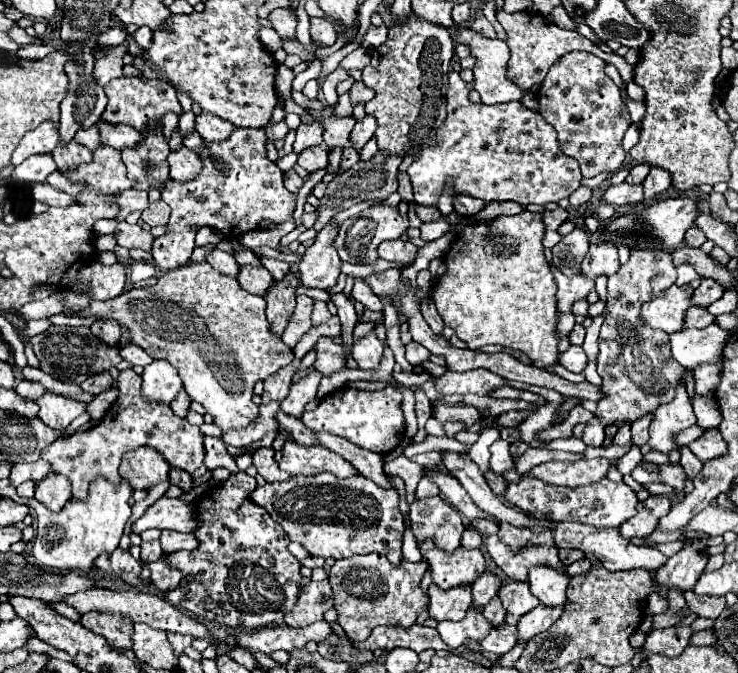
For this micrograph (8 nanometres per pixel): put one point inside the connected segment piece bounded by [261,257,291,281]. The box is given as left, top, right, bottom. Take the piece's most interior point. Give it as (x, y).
(278, 269)

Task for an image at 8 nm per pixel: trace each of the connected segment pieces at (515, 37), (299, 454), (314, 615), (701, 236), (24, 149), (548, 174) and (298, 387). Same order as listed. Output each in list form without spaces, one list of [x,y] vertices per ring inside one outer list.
[[[499,11],[497,21],[507,31],[507,45],[511,49],[509,77],[525,89],[531,89],[533,85],[539,85],[545,79],[549,67],[561,55],[565,55],[569,51],[587,51],[587,53],[595,53],[597,57],[601,53],[601,49],[597,45],[593,45],[587,37],[583,37],[579,31],[561,29],[555,23],[551,23],[549,19],[545,19],[541,15],[535,15],[535,13],[505,13],[505,11]]]
[[[287,441],[283,447],[283,459],[279,467],[289,475],[307,475],[307,477],[319,473],[333,473],[341,479],[357,475],[357,469],[341,455],[325,447],[303,447],[291,441]]]
[[[311,581],[301,589],[301,597],[297,607],[285,615],[285,623],[289,627],[307,627],[315,621],[323,621],[323,613],[333,607],[333,593],[329,581]]]
[[[691,227],[689,231],[687,231],[687,235],[685,235],[685,245],[689,245],[689,247],[701,247],[703,243],[707,241],[707,237],[705,237],[705,233],[701,231],[701,229],[697,229],[697,227]]]
[[[45,121],[45,123],[41,123],[37,129],[29,131],[29,133],[21,139],[19,147],[17,147],[15,153],[13,153],[11,163],[13,163],[13,165],[19,165],[19,163],[23,163],[27,157],[31,157],[31,155],[51,153],[51,151],[57,147],[57,143],[59,143],[57,127],[55,127],[53,123],[49,123],[49,121]]]
[[[457,71],[449,73],[449,89],[445,95],[447,101],[447,121],[441,129],[441,139],[429,151],[421,151],[415,161],[409,165],[407,175],[413,183],[415,201],[421,205],[437,205],[447,181],[453,181],[453,195],[471,195],[477,199],[491,201],[517,201],[521,205],[539,203],[545,205],[549,201],[561,201],[569,197],[581,185],[581,169],[579,163],[571,157],[565,157],[559,149],[557,131],[549,125],[539,112],[527,109],[519,101],[501,103],[501,105],[485,105],[473,103],[469,93],[475,89],[475,83],[465,83]]]
[[[313,371],[307,379],[301,379],[299,383],[291,385],[291,391],[289,391],[287,399],[281,403],[281,411],[291,415],[291,417],[301,417],[305,405],[315,399],[321,377],[323,375],[317,375],[317,371]]]

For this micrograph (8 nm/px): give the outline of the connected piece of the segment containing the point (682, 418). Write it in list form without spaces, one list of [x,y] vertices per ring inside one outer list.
[[[685,385],[677,387],[677,395],[671,403],[657,407],[651,427],[649,427],[649,447],[663,455],[669,455],[673,449],[679,449],[675,443],[677,433],[697,423],[693,413],[691,399],[685,391]]]

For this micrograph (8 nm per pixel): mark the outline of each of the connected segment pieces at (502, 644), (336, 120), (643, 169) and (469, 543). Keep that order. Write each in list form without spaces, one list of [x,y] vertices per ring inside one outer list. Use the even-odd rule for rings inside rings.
[[[501,623],[499,627],[493,627],[491,633],[481,641],[481,647],[489,653],[501,655],[501,653],[507,653],[515,643],[517,643],[515,627],[507,625],[507,623]]]
[[[303,113],[301,121],[303,123],[313,123],[313,121],[321,123],[323,129],[325,129],[323,139],[325,139],[327,147],[351,147],[351,143],[349,143],[349,131],[355,125],[353,117],[337,117],[337,115],[331,115],[331,117],[325,117],[325,115],[313,117],[309,113]]]
[[[639,163],[639,165],[635,165],[635,167],[629,171],[629,177],[627,177],[625,181],[631,183],[631,185],[639,185],[639,183],[645,181],[647,175],[649,175],[649,165],[647,165],[647,163]]]
[[[467,527],[465,535],[463,535],[463,539],[461,539],[461,545],[463,545],[463,547],[469,547],[469,549],[479,549],[479,547],[481,547],[481,543],[483,543],[481,535],[479,535],[475,529]]]

